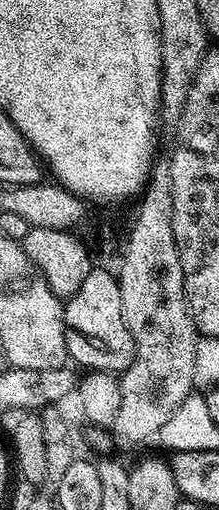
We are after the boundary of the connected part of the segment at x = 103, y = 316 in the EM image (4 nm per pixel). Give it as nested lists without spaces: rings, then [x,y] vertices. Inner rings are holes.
[[[112,269],[92,270],[87,280],[83,280],[83,284],[79,284],[77,291],[64,303],[64,307],[65,353],[78,367],[89,366],[85,368],[90,371],[123,372],[133,363],[135,344],[123,320],[123,300],[119,296],[117,275]]]

